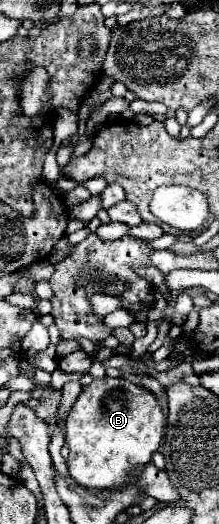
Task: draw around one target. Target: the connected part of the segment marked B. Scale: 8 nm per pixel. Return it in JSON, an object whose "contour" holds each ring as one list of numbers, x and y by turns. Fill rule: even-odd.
{"contour":[[124,377,94,379,82,389,66,419,66,445,70,447,66,465,70,477,88,489,118,489,128,485,134,477,138,477,140,469,152,461,152,455,162,443,164,425,166,419,162,409,148,389,134,385]]}

